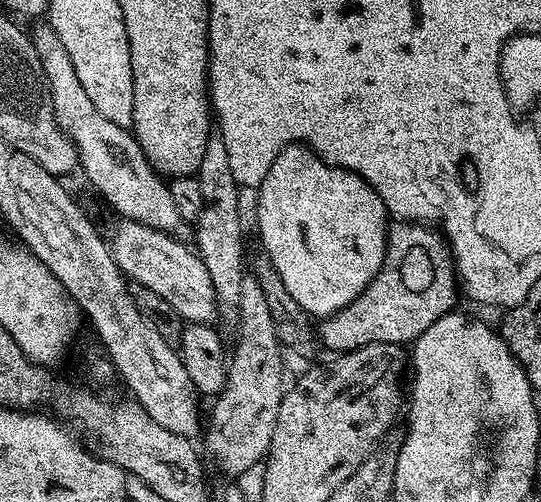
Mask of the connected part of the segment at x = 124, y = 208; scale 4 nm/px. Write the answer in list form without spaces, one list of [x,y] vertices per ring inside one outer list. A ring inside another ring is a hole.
[[[40,23],[36,29],[31,29],[30,39],[41,57],[52,59],[50,91],[57,110],[56,120],[80,151],[79,167],[82,172],[84,168],[85,178],[104,195],[105,202],[117,212],[117,217],[159,228],[169,234],[180,234],[184,220],[171,190],[164,185],[167,183],[148,163],[135,135],[127,128],[114,126],[110,118],[102,118],[102,114],[98,114],[94,102],[90,102],[86,90],[82,90],[74,62],[70,62],[70,54],[66,54],[66,46],[62,46],[62,38],[58,38],[51,24]]]

